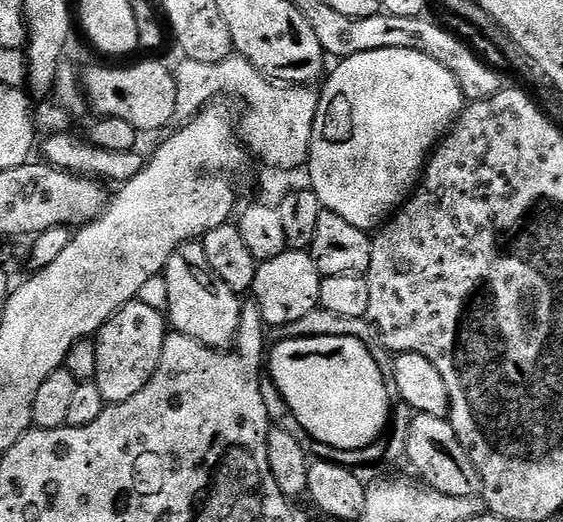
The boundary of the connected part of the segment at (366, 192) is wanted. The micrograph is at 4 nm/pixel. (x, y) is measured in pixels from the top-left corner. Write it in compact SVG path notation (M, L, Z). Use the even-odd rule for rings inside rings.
M376 49L372 53L360 53L356 57L341 60L335 67L338 68L331 75L329 72L325 76L320 87L318 112L314 118L314 128L308 148L308 172L310 171L308 187L309 190L316 193L316 197L322 202L325 210L344 217L344 221L348 221L348 225L356 225L356 229L370 233L381 227L394 214L399 204L418 186L427 159L430 158L434 148L438 146L446 132L454 126L455 119L462 114L464 98L457 81L450 75L448 69L444 69L444 65L440 65L436 61L432 61L432 57L412 49Z

